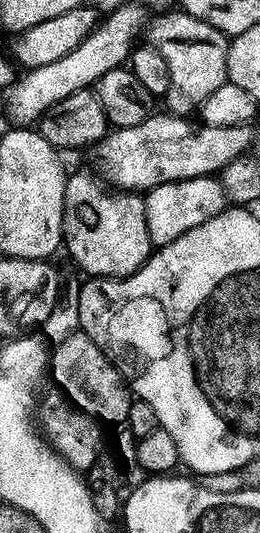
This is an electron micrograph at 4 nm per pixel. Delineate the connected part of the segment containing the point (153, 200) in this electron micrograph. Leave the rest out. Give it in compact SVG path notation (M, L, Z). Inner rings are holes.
M210 175L157 185L146 192L143 200L145 225L149 229L149 241L152 248L158 249L169 245L169 241L177 241L181 233L189 233L189 229L197 229L197 225L205 225L205 221L220 215L228 203L222 182Z

